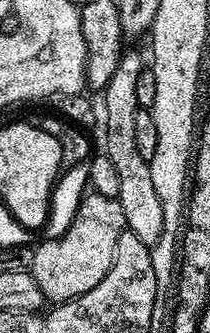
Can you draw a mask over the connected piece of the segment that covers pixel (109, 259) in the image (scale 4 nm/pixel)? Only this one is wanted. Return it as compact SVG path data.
M86 193L67 232L58 238L45 238L42 246L34 249L28 271L35 276L35 284L39 284L45 299L60 304L91 292L107 276L115 260L115 244L119 244L119 236L126 228L123 208L116 197Z

